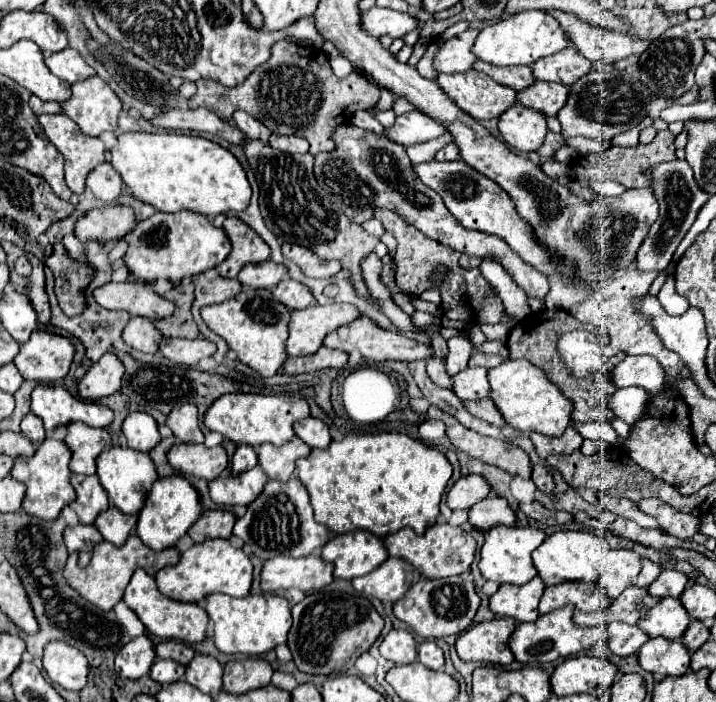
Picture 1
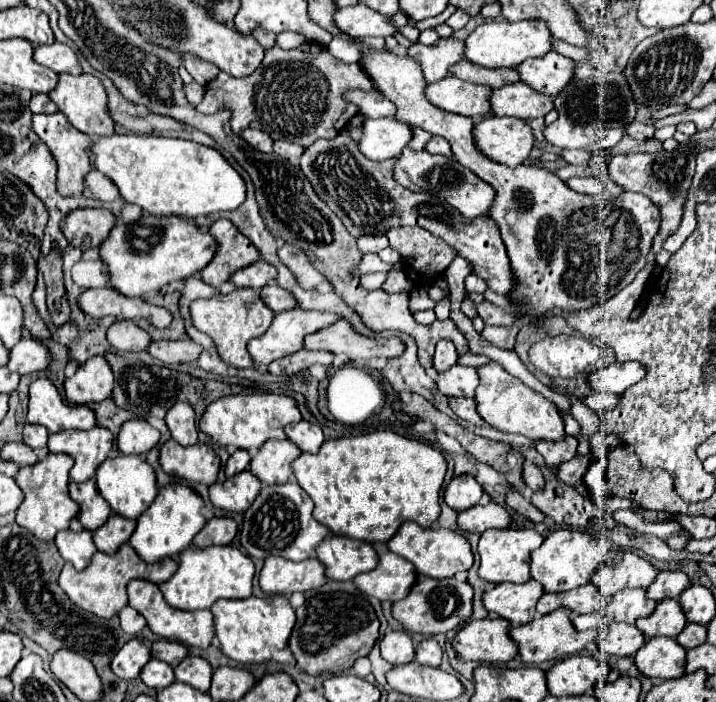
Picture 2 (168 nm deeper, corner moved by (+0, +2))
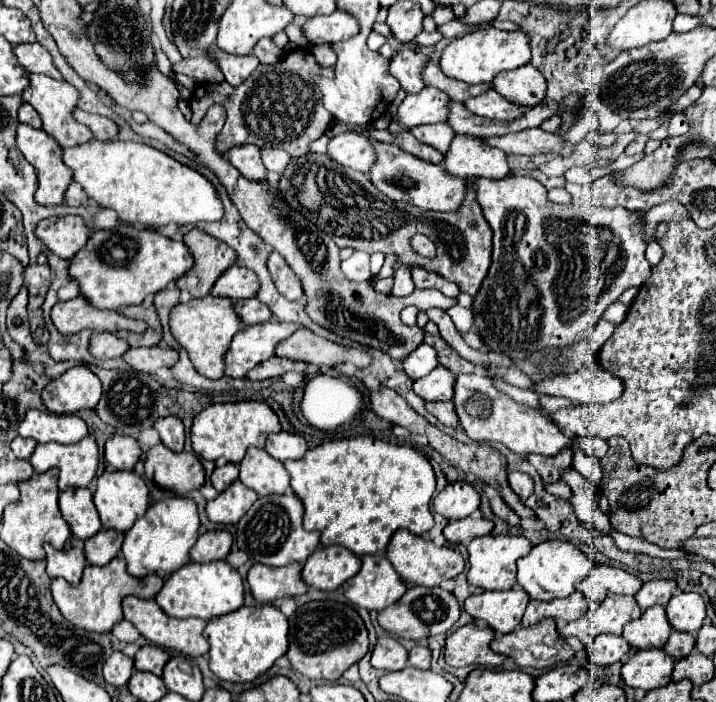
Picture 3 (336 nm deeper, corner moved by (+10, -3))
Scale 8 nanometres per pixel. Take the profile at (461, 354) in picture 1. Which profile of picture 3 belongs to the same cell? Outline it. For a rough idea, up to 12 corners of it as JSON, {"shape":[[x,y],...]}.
{"shape":[[429,344],[417,346],[403,362],[403,372],[417,380],[437,364]]}

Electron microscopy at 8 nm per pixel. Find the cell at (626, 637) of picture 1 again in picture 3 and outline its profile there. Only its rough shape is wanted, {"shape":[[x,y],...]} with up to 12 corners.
{"shape":[[601,634],[587,646],[591,664],[611,666],[629,652],[623,636]]}

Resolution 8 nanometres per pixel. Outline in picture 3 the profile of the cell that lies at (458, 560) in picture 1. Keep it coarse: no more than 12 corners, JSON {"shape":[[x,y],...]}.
{"shape":[[397,530],[387,558],[405,582],[439,586],[465,568],[449,546]]}

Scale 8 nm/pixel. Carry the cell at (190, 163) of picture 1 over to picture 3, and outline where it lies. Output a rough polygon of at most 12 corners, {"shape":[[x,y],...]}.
{"shape":[[147,144],[65,148],[91,200],[127,224],[215,222],[205,176]]}

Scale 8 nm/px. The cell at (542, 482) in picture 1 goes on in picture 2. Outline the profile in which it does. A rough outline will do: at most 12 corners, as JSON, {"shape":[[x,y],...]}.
{"shape":[[525,463],[523,481],[531,491],[543,489],[541,469]]}

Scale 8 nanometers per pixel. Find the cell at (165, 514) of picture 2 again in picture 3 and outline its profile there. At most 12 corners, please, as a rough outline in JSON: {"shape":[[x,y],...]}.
{"shape":[[191,498],[153,502],[125,532],[135,578],[165,580],[191,560]]}

